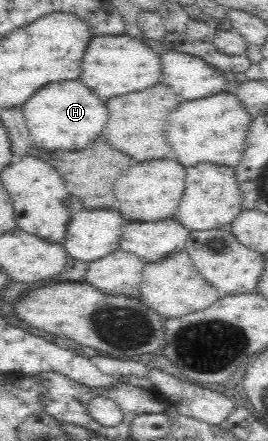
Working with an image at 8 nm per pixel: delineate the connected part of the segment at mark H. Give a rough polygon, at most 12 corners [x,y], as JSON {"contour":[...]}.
{"contour":[[79,80],[47,84],[23,106],[33,144],[81,150],[107,124]]}

